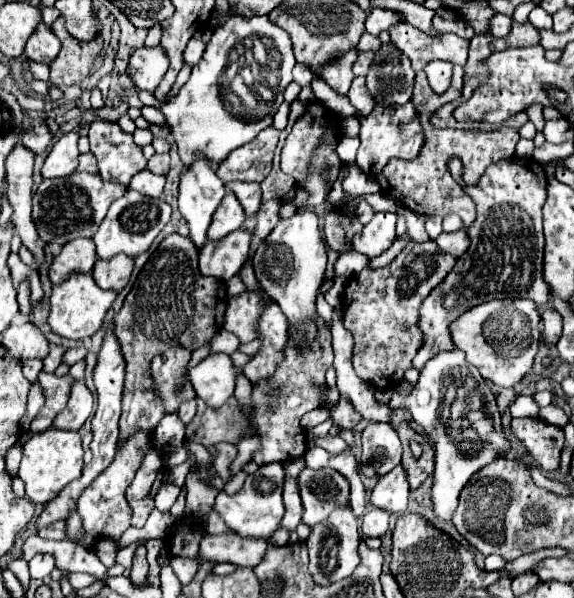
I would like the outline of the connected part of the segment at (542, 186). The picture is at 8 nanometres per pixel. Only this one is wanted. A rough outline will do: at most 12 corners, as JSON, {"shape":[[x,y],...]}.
{"shape":[[534,159],[492,163],[476,185],[472,243],[422,301],[420,371],[454,349],[450,323],[504,297],[548,303]]}

